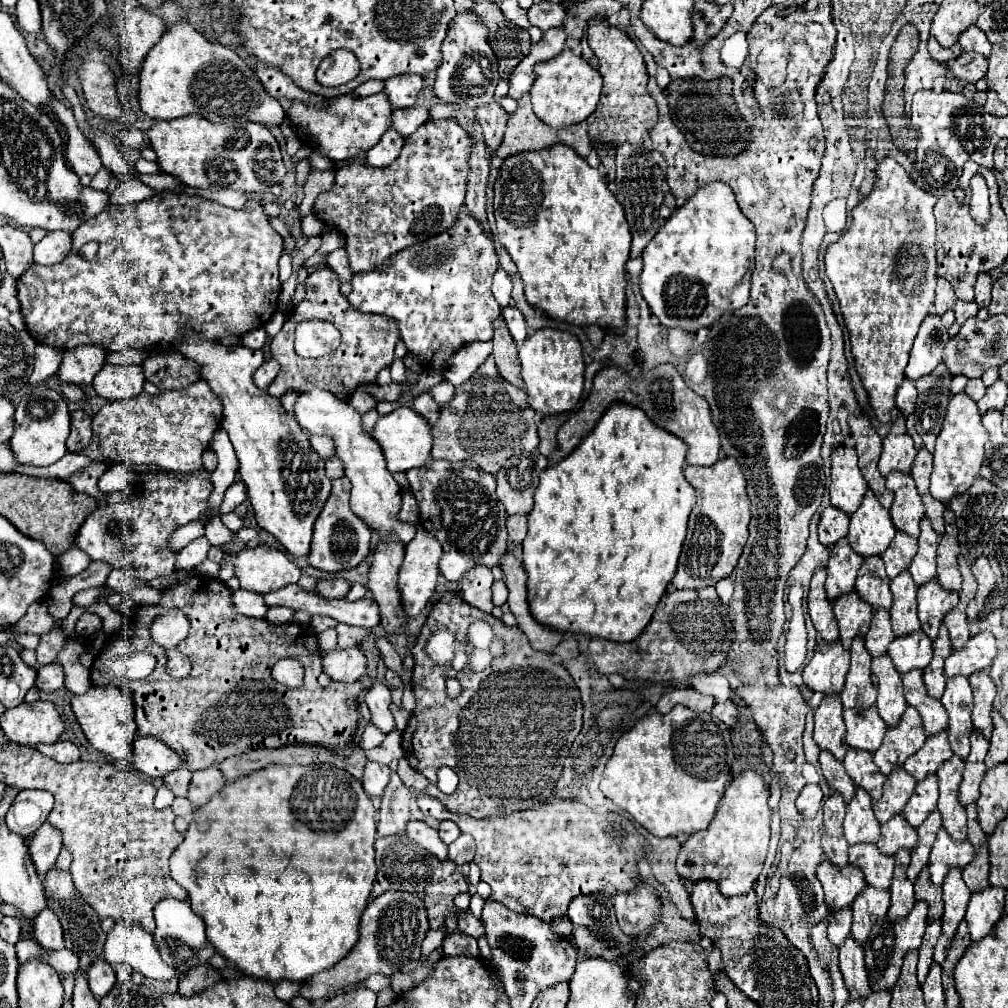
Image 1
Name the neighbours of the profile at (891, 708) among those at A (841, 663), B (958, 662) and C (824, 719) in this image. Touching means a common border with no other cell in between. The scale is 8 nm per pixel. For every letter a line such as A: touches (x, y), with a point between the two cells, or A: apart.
A: apart
B: apart
C: apart

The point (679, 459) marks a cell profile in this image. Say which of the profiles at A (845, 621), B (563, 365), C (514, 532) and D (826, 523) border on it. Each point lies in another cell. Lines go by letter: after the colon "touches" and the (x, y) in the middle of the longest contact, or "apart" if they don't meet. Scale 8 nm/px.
A: apart
B: apart
C: touches (527, 528)
D: apart

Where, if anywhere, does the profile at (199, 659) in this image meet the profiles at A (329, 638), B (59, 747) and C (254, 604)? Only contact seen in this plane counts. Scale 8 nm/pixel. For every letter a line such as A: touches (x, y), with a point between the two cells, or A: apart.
A: touches (317, 643)
B: apart
C: touches (240, 613)

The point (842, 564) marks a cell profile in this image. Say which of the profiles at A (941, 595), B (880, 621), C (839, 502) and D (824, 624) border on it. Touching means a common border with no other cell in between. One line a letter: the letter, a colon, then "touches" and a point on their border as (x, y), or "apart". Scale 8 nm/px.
A: apart
B: apart
C: apart
D: touches (824, 586)

